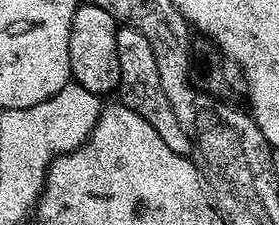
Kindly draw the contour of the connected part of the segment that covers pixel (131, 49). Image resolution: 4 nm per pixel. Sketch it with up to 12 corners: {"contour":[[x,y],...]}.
{"contour":[[119,25],[121,105],[144,116],[160,140],[187,156],[180,128],[156,72],[152,44]]}

